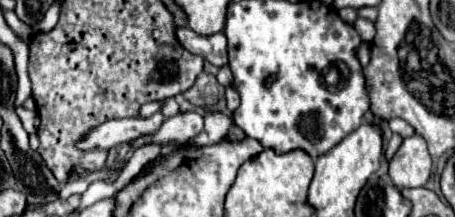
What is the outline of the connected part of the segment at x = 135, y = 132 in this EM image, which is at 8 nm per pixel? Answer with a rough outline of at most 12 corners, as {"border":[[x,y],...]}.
{"border":[[111,119],[91,129],[75,145],[81,151],[111,149],[153,133],[165,121]]}

